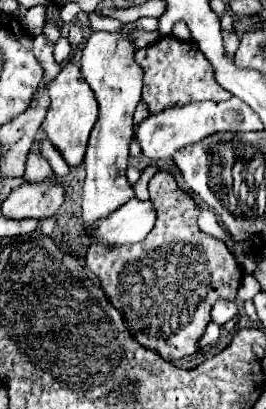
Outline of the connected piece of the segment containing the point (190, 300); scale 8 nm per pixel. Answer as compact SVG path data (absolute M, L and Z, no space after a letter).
M157 172L149 180L149 192L151 192L151 204L155 206L157 212L157 220L149 236L143 242L129 246L115 246L115 248L93 246L87 250L85 262L89 270L101 280L101 288L107 294L107 298L113 302L113 306L121 310L125 326L131 330L135 340L141 342L141 346L159 352L165 360L175 362L199 352L199 340L203 338L205 326L211 320L209 312L213 304L219 298L235 300L243 272L223 240L207 236L205 232L199 230L195 202L185 190L177 186L171 174Z

